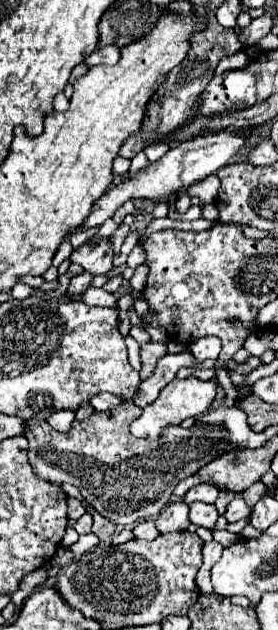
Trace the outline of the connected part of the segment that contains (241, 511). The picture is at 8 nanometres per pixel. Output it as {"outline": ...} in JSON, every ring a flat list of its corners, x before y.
{"outline":[[236,496,230,504,228,504,228,510,226,510,226,520,228,522,236,522,240,518,248,518,252,512,252,508,246,504,246,500,242,496]]}

